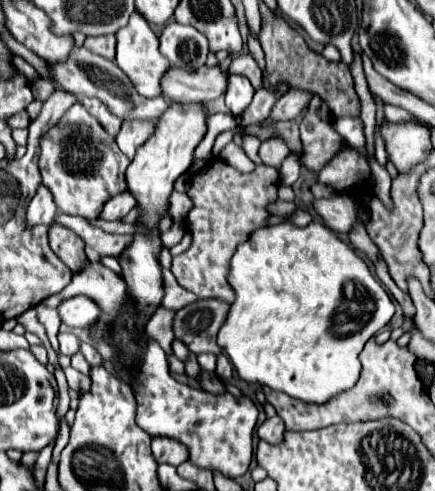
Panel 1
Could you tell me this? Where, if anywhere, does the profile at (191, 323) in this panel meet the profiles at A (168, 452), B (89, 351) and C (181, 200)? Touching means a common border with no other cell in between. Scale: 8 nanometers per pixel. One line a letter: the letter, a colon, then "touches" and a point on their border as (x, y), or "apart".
A: apart
B: apart
C: apart

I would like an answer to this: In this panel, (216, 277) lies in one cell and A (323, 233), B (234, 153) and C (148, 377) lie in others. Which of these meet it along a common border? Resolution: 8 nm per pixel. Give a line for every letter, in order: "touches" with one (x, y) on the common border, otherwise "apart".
A: touches (230, 260)
B: touches (236, 168)
C: apart

